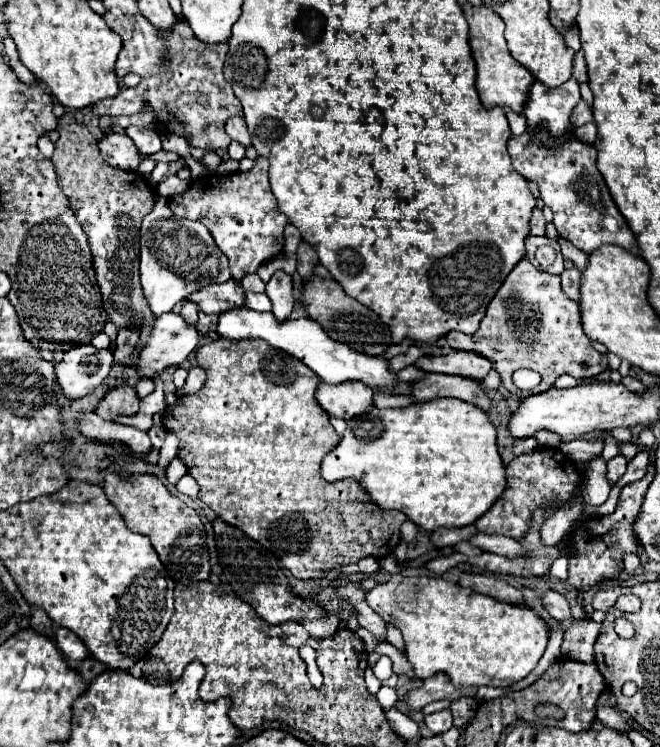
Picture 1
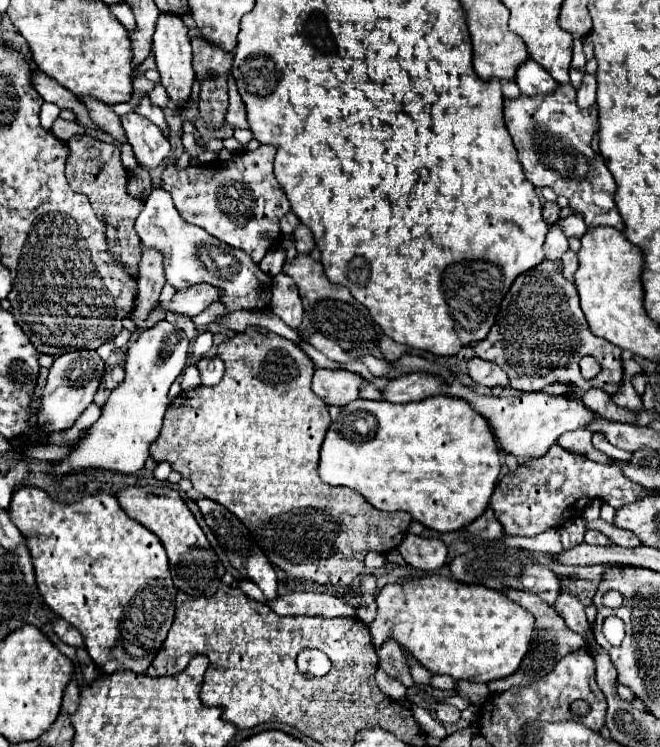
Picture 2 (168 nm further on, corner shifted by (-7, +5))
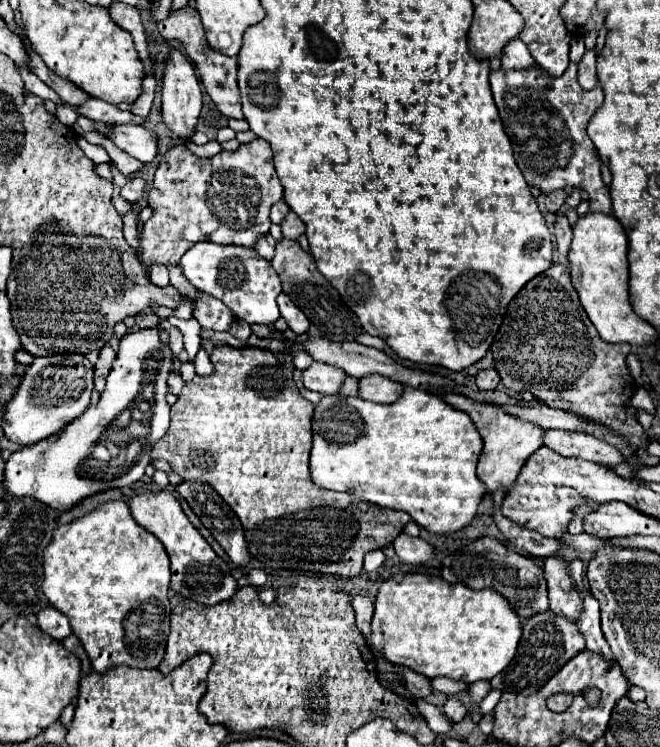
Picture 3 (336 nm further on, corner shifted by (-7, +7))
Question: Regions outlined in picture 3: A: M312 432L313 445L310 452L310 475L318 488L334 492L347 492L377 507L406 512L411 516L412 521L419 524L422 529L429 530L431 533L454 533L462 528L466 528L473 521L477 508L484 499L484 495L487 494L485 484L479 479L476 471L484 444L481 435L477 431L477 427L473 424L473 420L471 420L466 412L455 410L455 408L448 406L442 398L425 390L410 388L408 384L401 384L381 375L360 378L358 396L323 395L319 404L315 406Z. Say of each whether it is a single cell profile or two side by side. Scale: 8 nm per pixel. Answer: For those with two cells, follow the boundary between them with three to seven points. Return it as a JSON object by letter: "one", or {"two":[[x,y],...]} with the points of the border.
{"A":{"two":[[402,384],[403,391],[398,398],[388,403],[370,401],[358,396]]}}

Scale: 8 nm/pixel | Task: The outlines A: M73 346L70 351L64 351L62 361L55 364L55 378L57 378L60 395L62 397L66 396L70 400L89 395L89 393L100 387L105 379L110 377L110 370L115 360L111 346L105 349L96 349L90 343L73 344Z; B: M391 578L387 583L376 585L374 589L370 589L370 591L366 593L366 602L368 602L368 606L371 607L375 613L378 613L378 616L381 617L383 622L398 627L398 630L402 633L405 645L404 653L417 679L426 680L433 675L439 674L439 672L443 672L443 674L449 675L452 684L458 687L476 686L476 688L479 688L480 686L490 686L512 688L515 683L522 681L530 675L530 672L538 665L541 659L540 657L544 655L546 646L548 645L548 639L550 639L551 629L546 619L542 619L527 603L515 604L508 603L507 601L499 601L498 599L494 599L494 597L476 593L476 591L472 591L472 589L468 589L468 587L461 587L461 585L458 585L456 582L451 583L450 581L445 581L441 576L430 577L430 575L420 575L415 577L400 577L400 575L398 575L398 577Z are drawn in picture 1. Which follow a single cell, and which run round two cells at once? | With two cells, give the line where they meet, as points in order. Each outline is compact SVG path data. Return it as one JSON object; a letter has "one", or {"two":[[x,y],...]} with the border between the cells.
{"A":"one","B":"one"}

